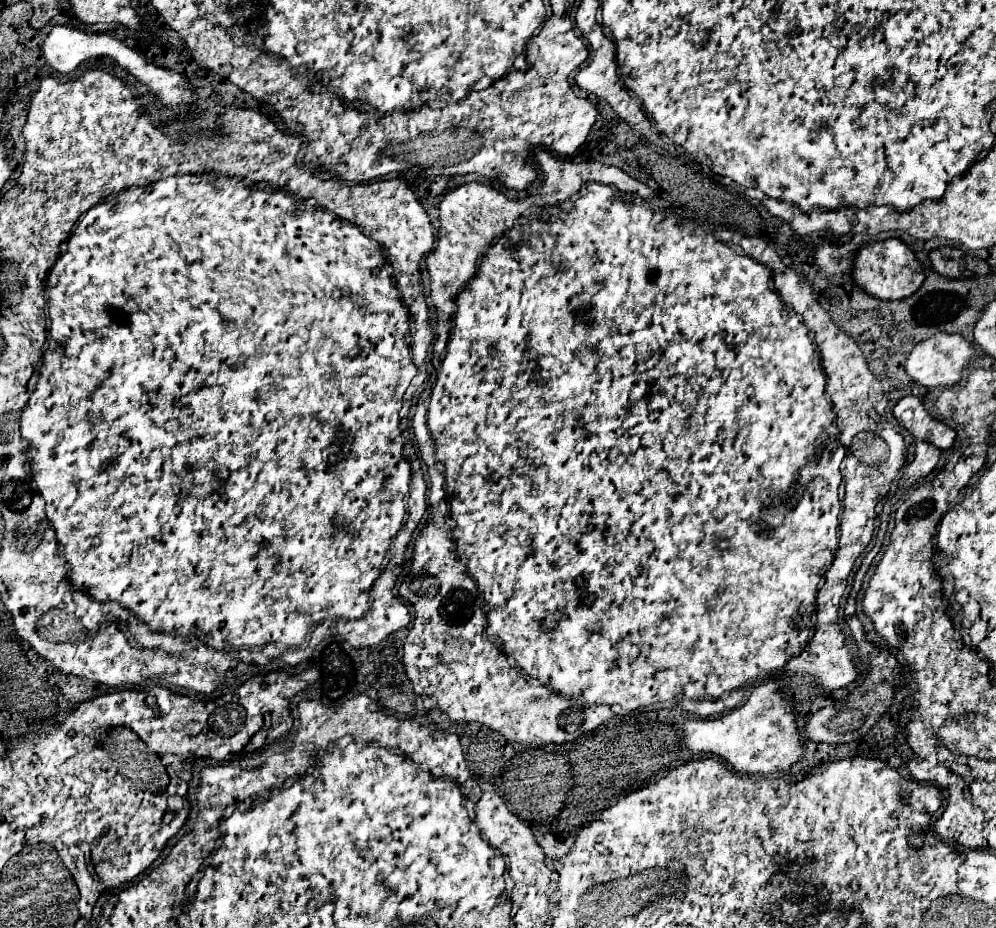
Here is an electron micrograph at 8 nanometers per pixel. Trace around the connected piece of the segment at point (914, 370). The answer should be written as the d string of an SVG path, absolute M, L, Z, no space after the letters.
M936 334L936 336L914 346L904 368L922 386L928 386L928 388L954 386L962 380L962 370L966 368L966 364L970 364L976 358L980 358L978 350L964 336L960 336L960 334Z

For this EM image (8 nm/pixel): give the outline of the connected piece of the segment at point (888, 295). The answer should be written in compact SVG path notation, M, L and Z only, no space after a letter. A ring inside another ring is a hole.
M896 238L860 248L858 256L854 258L852 276L854 276L854 282L862 286L868 294L882 298L882 300L908 298L908 294L914 294L924 284L924 278L926 278L916 254L910 250L910 262L908 262L908 246ZM908 268L910 268L910 274L908 274Z

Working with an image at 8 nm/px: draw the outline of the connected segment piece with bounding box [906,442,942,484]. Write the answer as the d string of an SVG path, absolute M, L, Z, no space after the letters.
M918 442L916 444L916 456L912 460L912 464L908 464L906 468L906 476L910 480L914 480L914 484L920 480L920 478L926 478L928 474L932 474L932 470L936 468L938 460L940 460L940 450L930 446L928 442Z

